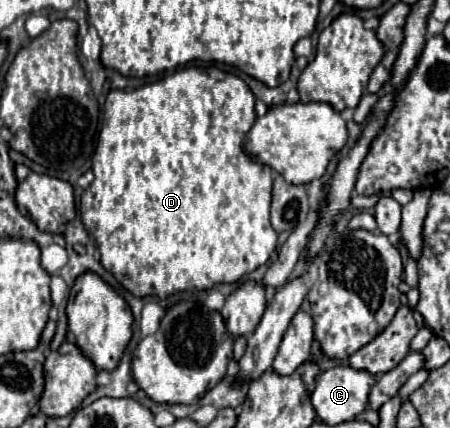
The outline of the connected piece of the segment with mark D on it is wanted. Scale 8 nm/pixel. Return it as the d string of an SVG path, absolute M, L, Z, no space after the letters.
M186 67L176 71L174 75L168 75L156 83L142 85L130 93L126 91L110 91L104 105L104 127L98 137L98 147L92 157L92 171L94 181L82 195L80 203L80 215L86 231L96 239L98 251L102 255L100 263L102 267L116 277L118 283L126 291L130 291L134 297L158 297L166 299L174 293L182 291L206 291L220 283L236 283L242 277L246 277L250 271L264 265L272 251L276 249L278 233L270 225L270 197L272 197L272 169L266 165L256 163L246 155L242 149L244 137L250 131L252 123L256 121L254 111L254 95L248 89L248 85L226 71L220 71L216 67Z

